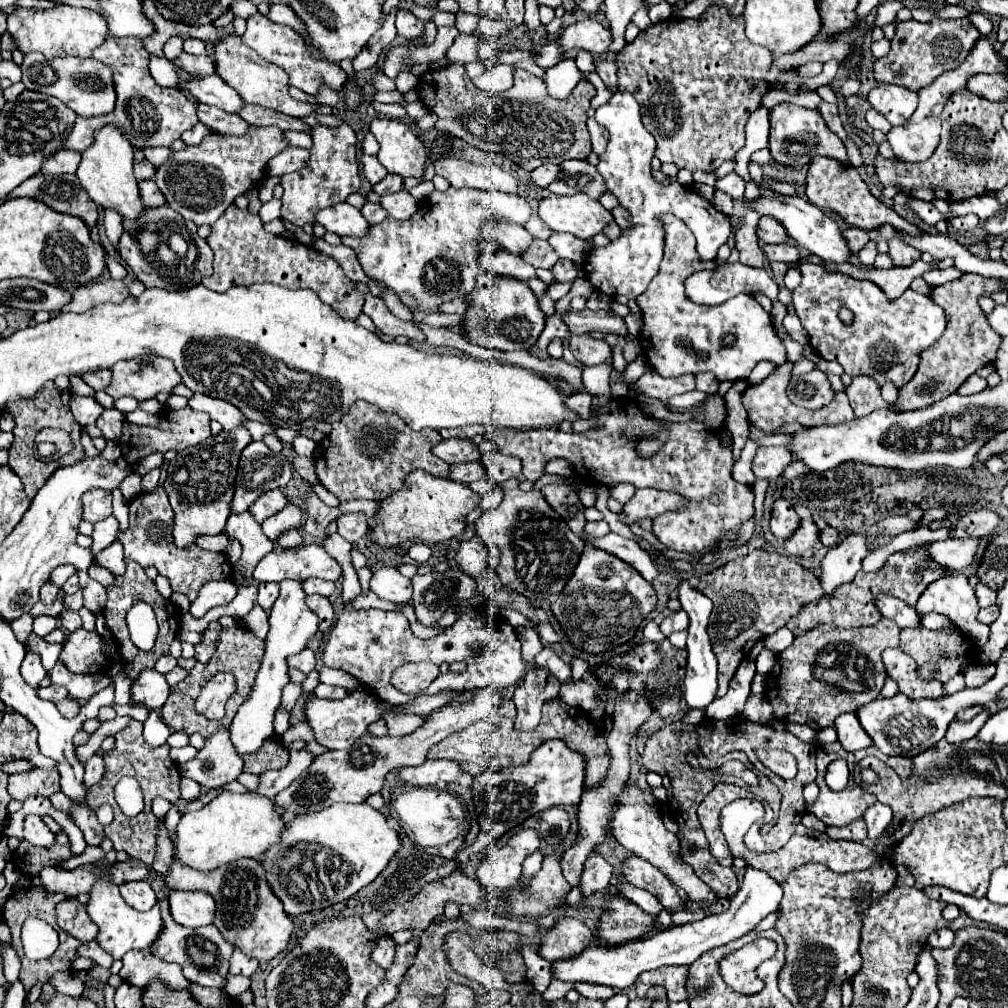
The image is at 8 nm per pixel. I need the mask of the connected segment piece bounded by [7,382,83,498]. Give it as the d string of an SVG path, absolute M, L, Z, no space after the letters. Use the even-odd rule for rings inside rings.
M53 382L45 384L45 388L33 398L33 400L17 400L7 404L7 410L13 414L15 418L15 440L9 448L9 468L21 478L23 486L25 486L25 494L29 498L35 498L35 494L43 488L43 484L47 482L47 478L53 474L55 468L59 466L69 466L73 462L77 462L79 458L83 458L83 446L81 446L81 426L73 420L73 414L69 410L69 400L71 400L71 392L69 390L59 390ZM43 428L59 428L65 430L71 436L73 442L73 450L65 456L61 456L55 462L41 462L35 456L35 436L43 430Z

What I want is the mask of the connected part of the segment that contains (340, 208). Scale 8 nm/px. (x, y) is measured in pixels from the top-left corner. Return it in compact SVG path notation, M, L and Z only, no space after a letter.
M347 202L319 210L315 214L315 220L337 236L365 238L369 230L369 222L363 218L363 214L359 214L359 210Z

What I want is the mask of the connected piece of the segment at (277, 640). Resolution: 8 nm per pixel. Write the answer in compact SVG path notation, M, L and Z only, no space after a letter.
M303 580L281 582L281 594L279 594L277 602L273 604L273 608L269 612L271 628L269 628L269 634L265 638L267 648L265 648L265 656L263 656L261 668L259 668L257 678L255 678L253 692L251 692L249 700L237 710L233 724L229 728L231 742L237 750L237 754L241 754L241 756L259 750L265 740L273 738L273 734L275 734L273 720L275 720L275 712L281 704L281 690L289 682L287 656L305 650L309 640L319 632L319 628L317 628L319 620L315 618L315 614L305 604L305 598L307 598L307 594L303 592Z

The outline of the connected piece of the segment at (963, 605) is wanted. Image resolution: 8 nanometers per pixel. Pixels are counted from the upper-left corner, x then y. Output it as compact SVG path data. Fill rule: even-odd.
M949 574L949 576L943 576L939 578L937 582L929 584L925 588L925 592L919 596L917 604L915 604L915 610L917 614L929 614L929 612L937 612L937 614L943 614L947 618L951 618L967 636L974 640L972 641L979 647L985 645L989 639L990 628L988 625L983 626L977 622L977 612L979 612L979 604L977 604L977 596L975 596L975 590L971 588L969 580L963 576L963 574Z

